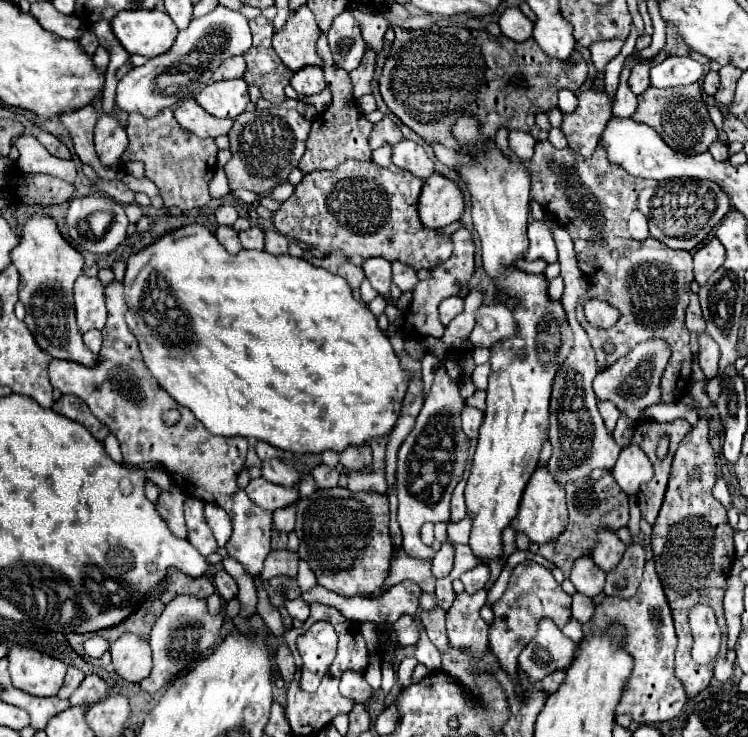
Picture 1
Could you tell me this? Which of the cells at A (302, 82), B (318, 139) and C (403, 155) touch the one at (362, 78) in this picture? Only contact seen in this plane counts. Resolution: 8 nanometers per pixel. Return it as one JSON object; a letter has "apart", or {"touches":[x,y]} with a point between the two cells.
{"A":"apart","B":{"touches":[352,87]},"C":"apart"}

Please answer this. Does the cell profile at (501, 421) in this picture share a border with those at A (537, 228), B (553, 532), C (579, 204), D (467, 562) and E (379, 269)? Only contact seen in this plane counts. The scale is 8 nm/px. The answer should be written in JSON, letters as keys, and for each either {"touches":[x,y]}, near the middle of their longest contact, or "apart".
{"A":{"touches":[528,240]},"B":{"touches":[521,495]},"C":{"touches":[529,179]},"D":{"touches":[474,553]},"E":"apart"}

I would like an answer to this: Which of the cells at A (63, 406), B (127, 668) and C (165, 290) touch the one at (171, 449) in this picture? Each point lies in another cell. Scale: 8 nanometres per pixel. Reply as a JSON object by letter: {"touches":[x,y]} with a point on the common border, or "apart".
{"A":{"touches":[90,410]},"B":"apart","C":{"touches":[161,385]}}

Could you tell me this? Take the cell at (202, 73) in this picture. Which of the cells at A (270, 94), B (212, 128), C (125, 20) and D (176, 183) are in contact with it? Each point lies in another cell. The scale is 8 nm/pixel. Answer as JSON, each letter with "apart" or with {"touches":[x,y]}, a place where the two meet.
{"A":{"touches":[252,38]},"B":{"touches":[183,100]},"C":{"touches":[167,50]},"D":{"touches":[149,117]}}

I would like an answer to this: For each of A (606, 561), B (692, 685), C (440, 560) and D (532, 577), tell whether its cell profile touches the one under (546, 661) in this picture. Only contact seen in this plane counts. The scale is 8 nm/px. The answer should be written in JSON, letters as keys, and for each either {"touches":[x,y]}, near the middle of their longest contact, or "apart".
{"A":"apart","B":"apart","C":"apart","D":{"touches":[535,634]}}

